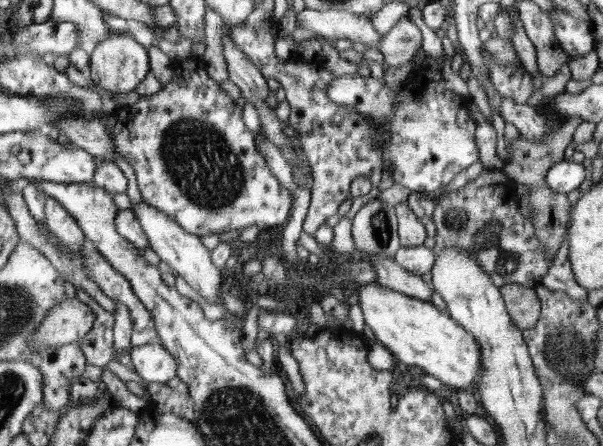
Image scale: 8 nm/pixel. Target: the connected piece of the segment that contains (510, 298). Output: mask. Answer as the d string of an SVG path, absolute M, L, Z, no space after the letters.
M507 284L500 290L515 326L522 331L533 328L539 321L541 310L541 303L534 287Z

